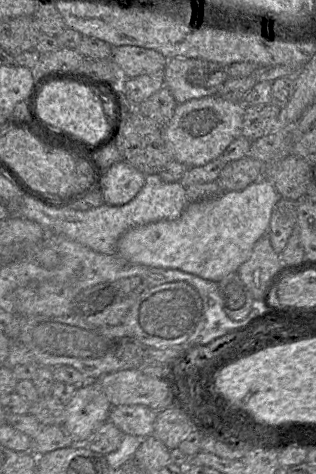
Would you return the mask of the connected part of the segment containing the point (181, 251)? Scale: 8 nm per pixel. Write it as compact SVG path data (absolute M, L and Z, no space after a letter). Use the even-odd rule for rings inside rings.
M259 179L243 190L224 192L212 199L189 203L176 220L161 220L124 233L117 242L116 254L131 263L177 269L219 282L228 274L237 272L240 265L250 258L255 243L268 232L272 210L279 198L269 181Z

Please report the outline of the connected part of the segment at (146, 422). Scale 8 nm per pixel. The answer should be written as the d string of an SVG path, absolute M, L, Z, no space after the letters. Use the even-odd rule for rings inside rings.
M144 405L113 406L109 419L122 433L138 437L153 434L157 412Z

